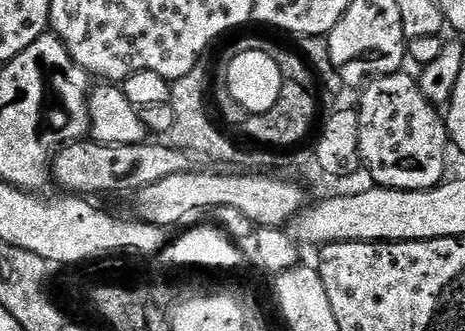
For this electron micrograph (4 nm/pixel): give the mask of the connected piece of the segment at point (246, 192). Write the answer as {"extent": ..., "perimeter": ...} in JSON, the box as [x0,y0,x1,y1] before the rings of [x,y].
{"extent":[137,171,308,227],"perimeter":[[[233,171],[199,172],[171,175],[169,179],[161,179],[161,183],[153,183],[140,189],[137,194],[138,216],[149,224],[175,227],[178,221],[185,220],[190,213],[195,213],[198,209],[208,211],[215,207],[235,207],[247,216],[255,227],[283,227],[294,222],[308,204],[301,186],[294,185],[291,181],[278,181],[275,178],[278,176],[275,175],[260,175],[258,172],[235,175],[233,173],[236,172]]]}

